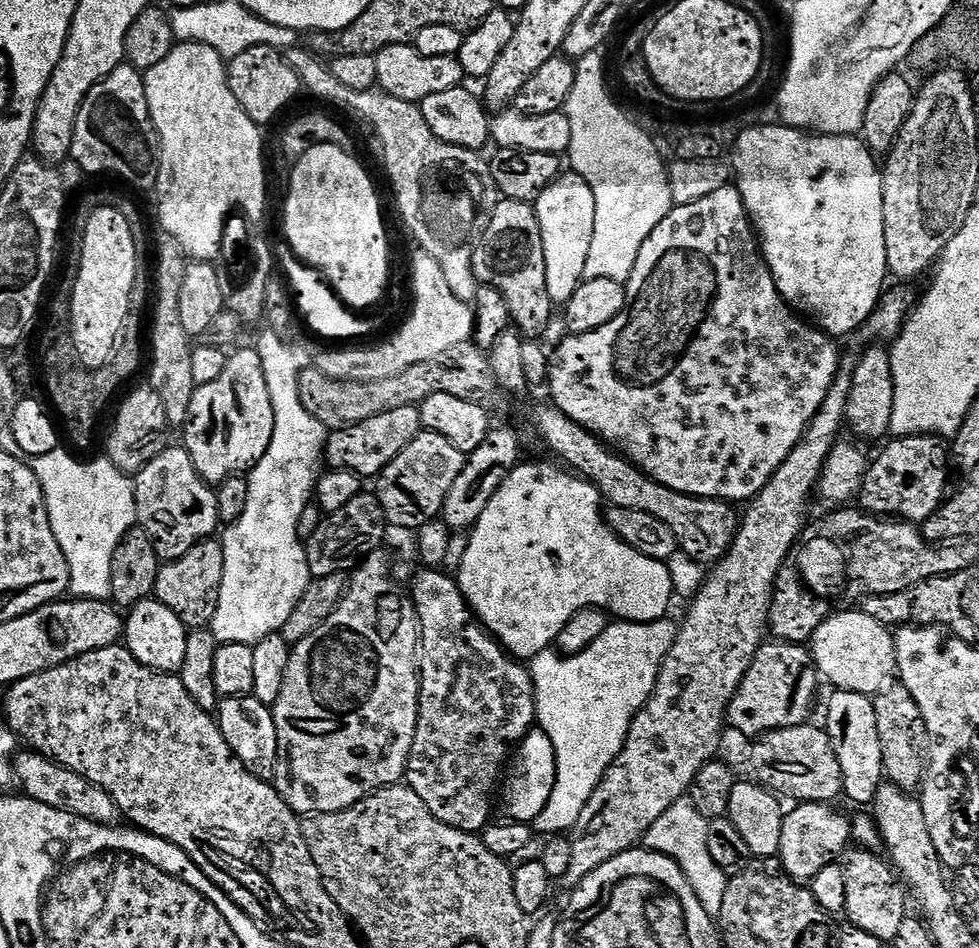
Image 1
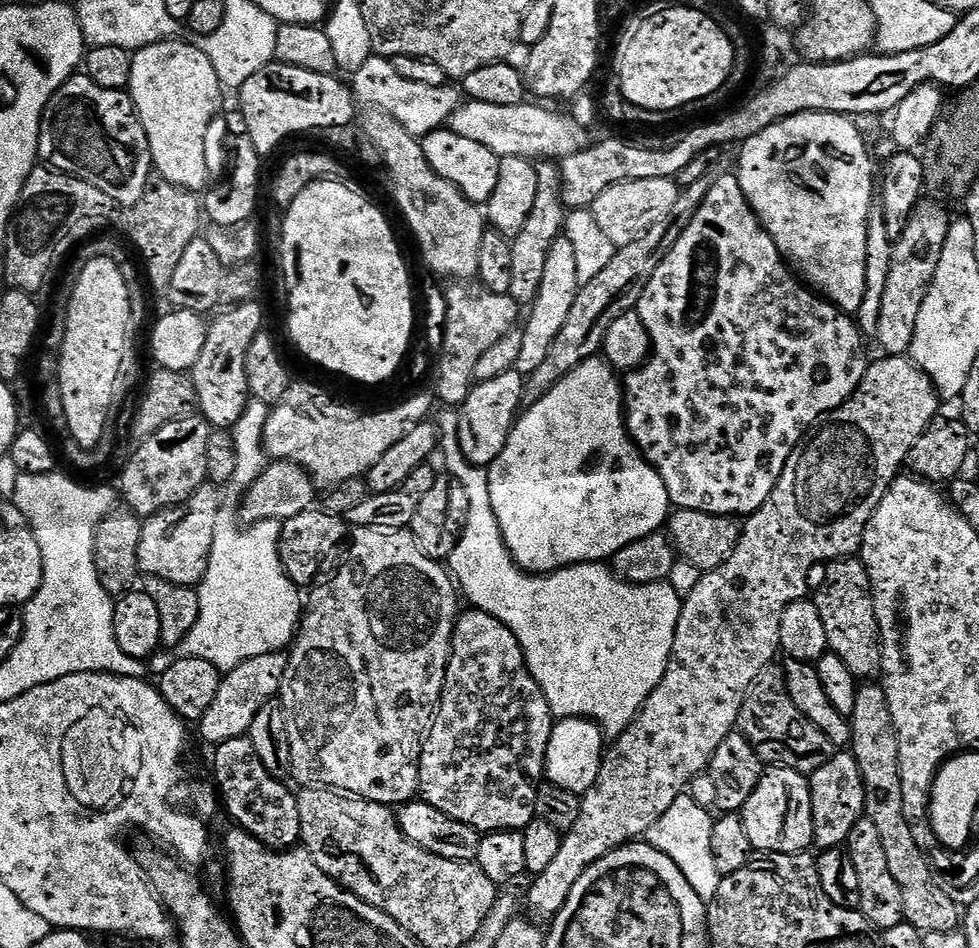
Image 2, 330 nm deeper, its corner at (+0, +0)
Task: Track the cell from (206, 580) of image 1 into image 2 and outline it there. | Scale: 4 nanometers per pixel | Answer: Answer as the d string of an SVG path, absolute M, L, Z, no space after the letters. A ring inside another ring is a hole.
M206 482L198 490L194 490L194 494L186 498L186 502L162 510L143 521L142 538L138 542L138 566L145 577L162 578L162 582L174 582L174 586L186 586L187 588L196 588L204 581L214 546L214 534L222 519L220 492L221 489L217 485Z

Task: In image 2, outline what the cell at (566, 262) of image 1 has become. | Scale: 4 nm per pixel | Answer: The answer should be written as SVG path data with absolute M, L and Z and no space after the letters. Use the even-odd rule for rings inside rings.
M567 238L554 242L550 250L550 258L546 258L546 271L542 277L542 286L536 295L536 301L530 306L532 312L522 324L521 353L515 365L515 371L529 374L536 370L546 358L550 346L554 346L554 338L558 338L558 330L562 330L566 318L570 315L570 306L574 306L574 298L580 292L578 282L578 265L574 262L574 246L570 246Z

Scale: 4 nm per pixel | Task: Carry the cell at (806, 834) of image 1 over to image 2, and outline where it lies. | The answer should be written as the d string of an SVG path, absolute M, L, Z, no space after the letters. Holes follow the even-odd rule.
M837 751L826 762L826 766L818 766L816 772L811 773L812 809L814 810L814 844L817 849L839 848L847 845L850 830L864 816L866 790L862 770L858 770L858 762L851 751Z

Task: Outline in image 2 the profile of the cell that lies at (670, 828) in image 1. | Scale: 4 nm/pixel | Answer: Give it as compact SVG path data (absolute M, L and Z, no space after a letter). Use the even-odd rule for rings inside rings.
M688 794L679 796L674 806L670 806L670 810L666 810L666 814L662 814L662 818L654 822L654 826L650 826L646 840L653 848L657 848L662 854L671 858L674 866L682 870L686 882L690 882L694 894L698 894L698 898L707 902L714 898L714 894L718 894L718 886L722 879L714 862L714 854L711 852L714 816L698 801L691 800L690 796Z

